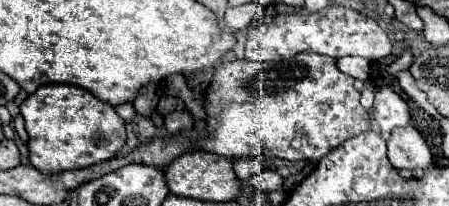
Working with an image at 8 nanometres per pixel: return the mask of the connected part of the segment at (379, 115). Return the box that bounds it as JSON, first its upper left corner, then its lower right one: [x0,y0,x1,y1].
[374,87,410,131]

